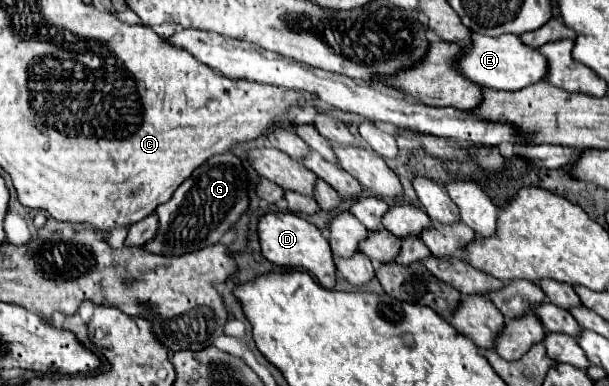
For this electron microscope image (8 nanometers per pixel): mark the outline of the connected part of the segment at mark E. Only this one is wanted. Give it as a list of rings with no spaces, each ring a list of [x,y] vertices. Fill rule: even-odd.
[[[471,33],[471,43],[463,47],[463,51],[453,61],[453,67],[467,77],[469,81],[491,87],[491,89],[505,89],[517,91],[527,85],[541,81],[547,75],[547,61],[537,49],[531,49],[521,43],[517,35],[501,35],[501,37],[487,37],[479,33]]]

